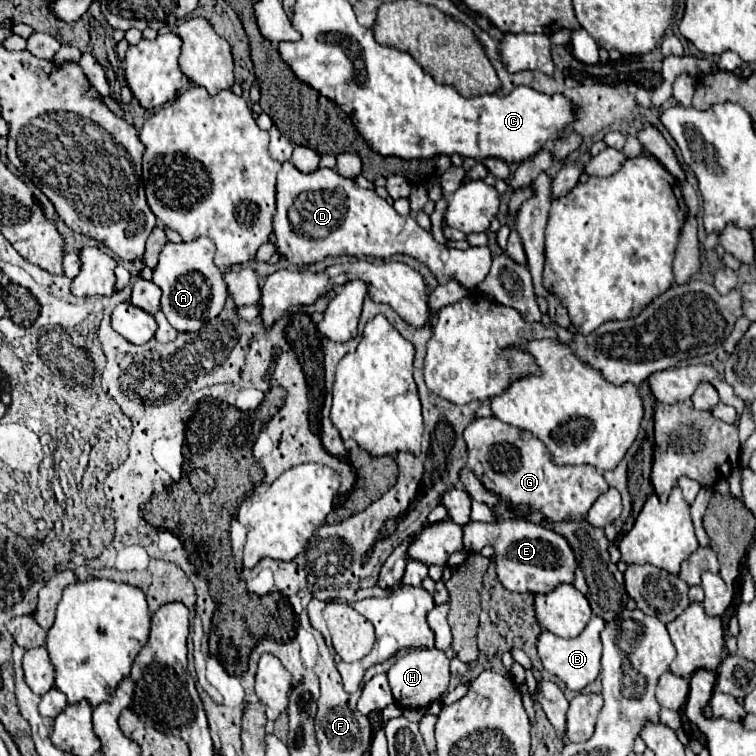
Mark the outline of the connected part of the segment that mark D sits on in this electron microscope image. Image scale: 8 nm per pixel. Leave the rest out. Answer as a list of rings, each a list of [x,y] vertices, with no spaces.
[[[283,163],[283,169],[277,177],[277,213],[273,217],[273,233],[275,233],[275,249],[281,257],[285,257],[291,265],[305,267],[317,261],[323,261],[325,257],[379,257],[385,259],[385,255],[405,253],[421,263],[425,263],[437,277],[439,283],[447,283],[449,279],[457,279],[467,289],[475,289],[489,273],[491,269],[491,251],[489,247],[469,247],[465,251],[461,249],[449,249],[441,243],[437,243],[431,233],[427,233],[423,227],[417,225],[413,217],[401,217],[385,199],[381,199],[375,191],[359,187],[353,179],[339,177],[333,169],[317,169],[313,173],[301,173],[291,163]]]

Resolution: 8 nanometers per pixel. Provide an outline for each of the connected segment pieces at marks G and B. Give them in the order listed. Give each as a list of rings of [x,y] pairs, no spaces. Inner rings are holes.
[[[481,417],[469,423],[465,429],[465,443],[467,443],[467,467],[479,477],[479,481],[485,485],[487,491],[495,493],[499,497],[499,505],[495,505],[493,515],[495,521],[505,519],[523,519],[531,523],[559,523],[559,521],[583,521],[595,499],[607,491],[607,483],[603,475],[591,467],[591,465],[555,465],[545,451],[545,445],[537,441],[535,437],[521,433],[519,429],[501,423],[495,417]]]
[[[593,617],[587,627],[583,629],[583,633],[579,637],[573,637],[573,639],[563,639],[563,637],[557,637],[553,635],[551,631],[541,631],[539,635],[539,641],[537,641],[537,651],[539,651],[539,657],[543,661],[543,667],[559,677],[567,689],[571,691],[581,691],[583,687],[587,687],[589,683],[593,683],[601,671],[601,639],[599,639],[599,633],[601,629],[605,627],[605,621],[601,617]]]

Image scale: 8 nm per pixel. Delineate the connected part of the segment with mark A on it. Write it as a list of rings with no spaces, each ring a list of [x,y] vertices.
[[[199,237],[191,243],[167,243],[159,253],[153,283],[163,291],[161,311],[177,331],[199,331],[207,321],[217,317],[225,305],[227,287],[221,271],[213,265],[213,257],[215,243],[207,237]]]

